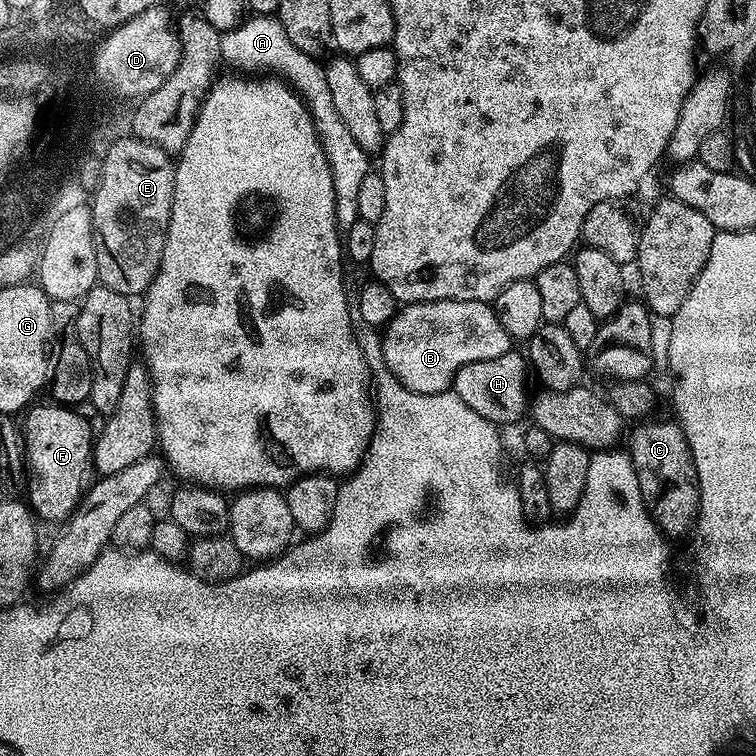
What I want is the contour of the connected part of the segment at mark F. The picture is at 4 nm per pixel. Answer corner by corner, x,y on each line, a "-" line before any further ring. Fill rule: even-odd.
55,402
37,403
27,409
22,420
22,443
26,457
26,472
30,479
26,484
26,500
33,513
44,522
64,522
75,512
86,491
84,479
88,476
88,468
93,467
92,450
94,447
94,428
88,425
84,416
79,416
77,409

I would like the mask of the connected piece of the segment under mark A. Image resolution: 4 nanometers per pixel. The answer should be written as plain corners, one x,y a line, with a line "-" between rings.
251,15
243,19
231,30
220,35
221,59
244,68
276,68
283,73
294,86
303,94
305,103
316,124
316,132
320,135
321,144
325,147
328,165
332,170
335,184
336,224
342,232
348,231
359,220
357,214
359,185
370,171
369,153
366,153
358,142
351,137
350,130
338,116
334,109
334,100
331,97
329,83
326,82
323,63
316,62
316,58
309,52
298,50
290,36
286,34
279,17

